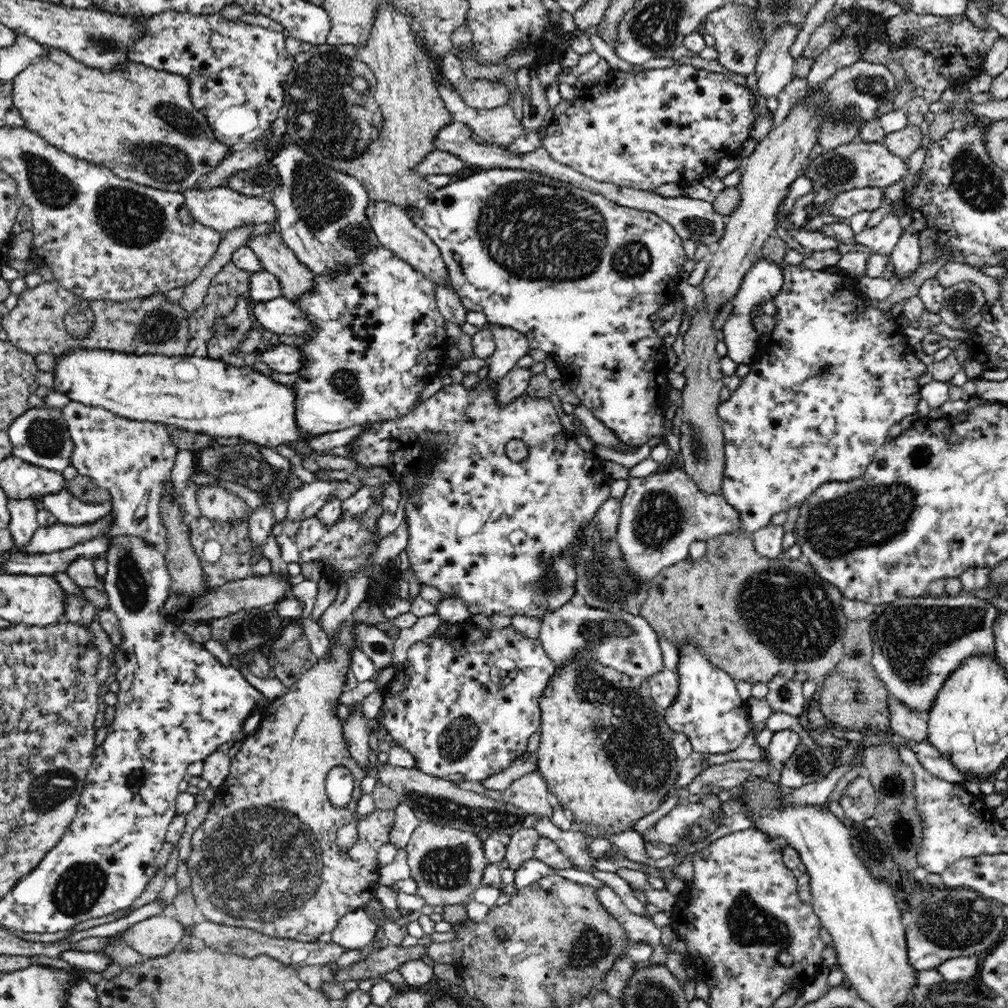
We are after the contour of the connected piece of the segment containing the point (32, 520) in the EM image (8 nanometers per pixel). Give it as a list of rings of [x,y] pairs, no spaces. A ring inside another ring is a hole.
[[[7,499],[7,508],[10,513],[10,522],[7,525],[15,543],[15,550],[26,548],[28,542],[38,530],[36,514],[40,509],[38,499]]]

